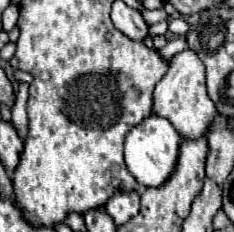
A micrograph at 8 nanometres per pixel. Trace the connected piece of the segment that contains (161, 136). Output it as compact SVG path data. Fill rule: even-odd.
M151 115L149 119L133 127L125 139L125 163L129 173L143 187L161 187L175 171L179 145L181 145L181 135L175 131L175 127L167 119Z

